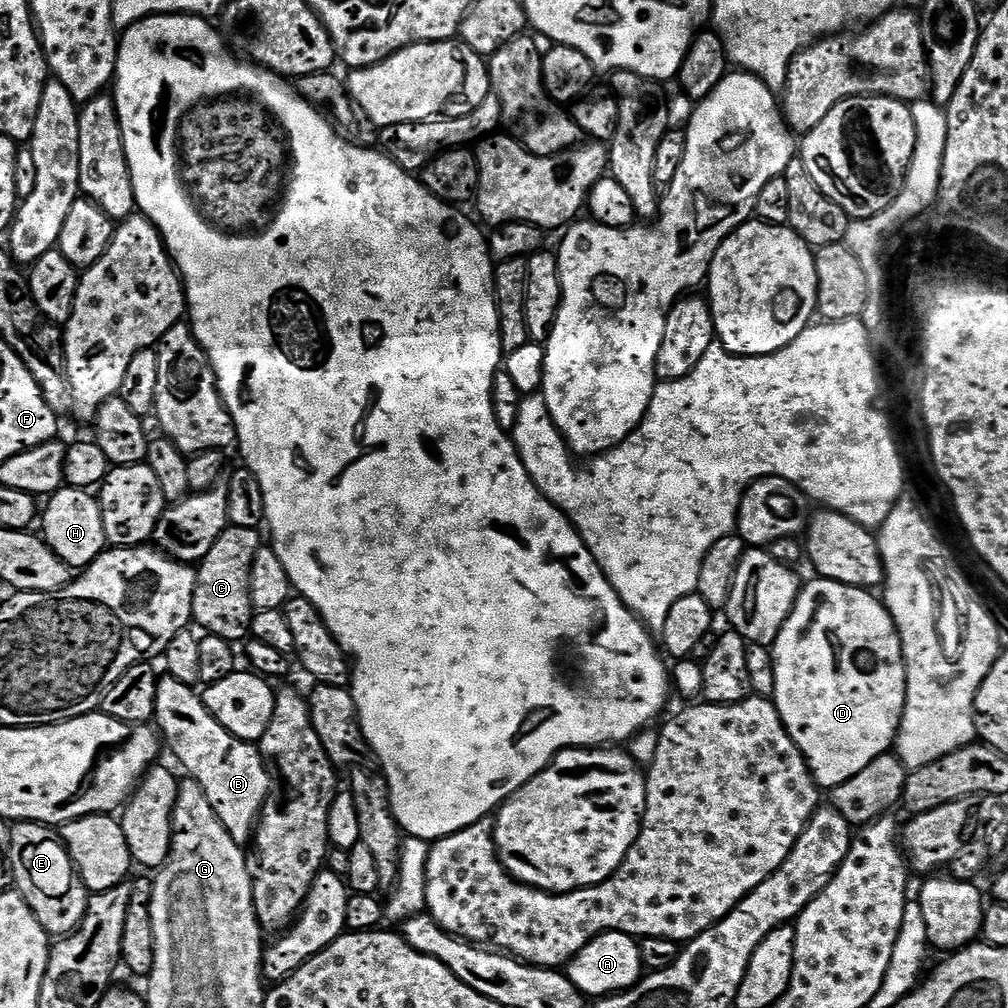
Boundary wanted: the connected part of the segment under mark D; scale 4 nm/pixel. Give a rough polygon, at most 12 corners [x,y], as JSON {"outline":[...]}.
{"outline":[[812,578],[770,646],[771,699],[821,789],[889,755],[896,620]]}

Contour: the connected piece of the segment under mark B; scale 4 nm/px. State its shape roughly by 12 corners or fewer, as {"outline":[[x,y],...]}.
{"outline":[[161,675],[154,724],[230,838],[255,833],[274,780],[191,684]]}

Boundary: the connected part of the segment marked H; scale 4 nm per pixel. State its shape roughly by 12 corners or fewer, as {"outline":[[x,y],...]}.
{"outline":[[65,486],[47,497],[42,538],[73,570],[109,547],[100,501]]}

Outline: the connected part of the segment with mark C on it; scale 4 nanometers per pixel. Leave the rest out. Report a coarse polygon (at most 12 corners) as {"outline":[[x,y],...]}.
{"outline":[[230,526],[196,568],[192,619],[249,639],[261,533]]}

